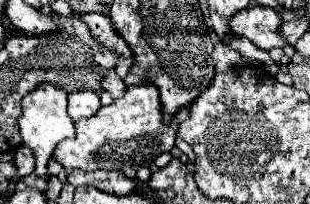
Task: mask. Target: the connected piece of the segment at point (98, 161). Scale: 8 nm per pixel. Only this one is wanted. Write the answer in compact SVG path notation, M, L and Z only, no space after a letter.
M156 84L128 86L124 96L114 100L110 106L102 106L98 114L76 122L76 138L64 140L54 150L54 160L58 160L68 172L78 168L92 172L98 168L120 170L120 168L140 168L150 166L154 158L174 146L176 132L182 120L190 116L190 106L180 108L168 124L164 124L160 92Z

